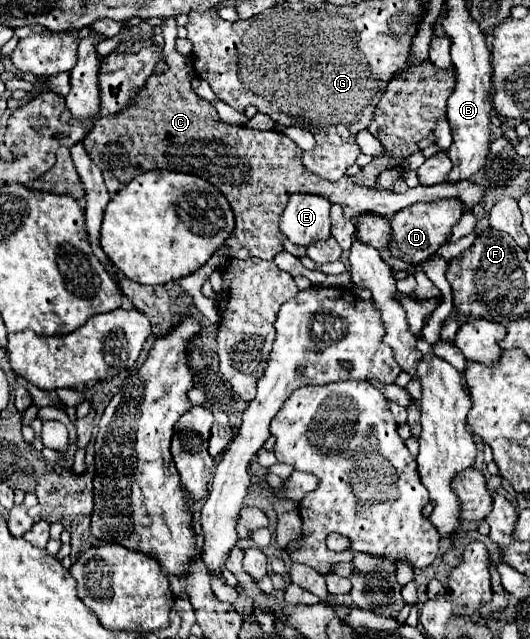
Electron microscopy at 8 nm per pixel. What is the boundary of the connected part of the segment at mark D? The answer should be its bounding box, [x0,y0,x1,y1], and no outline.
[389,199,465,265]

